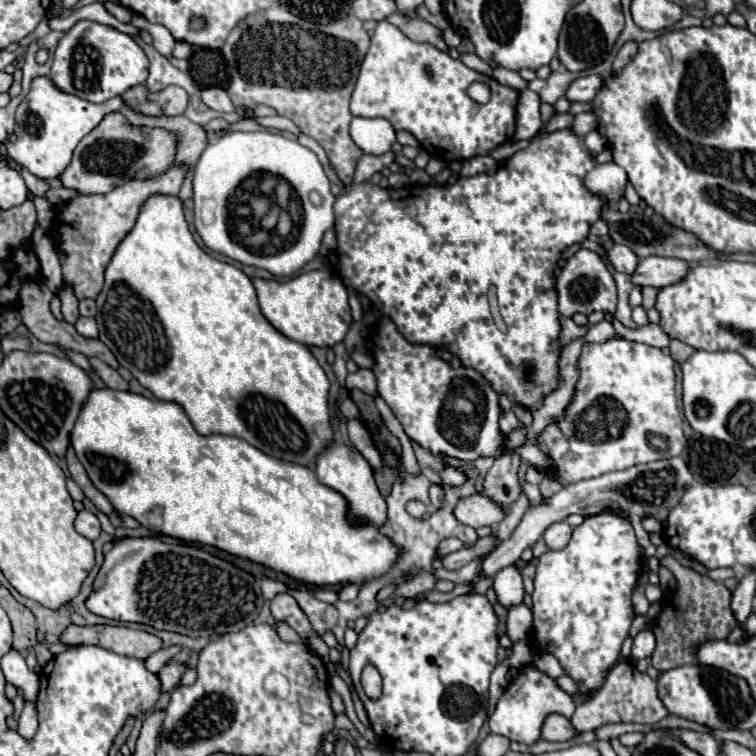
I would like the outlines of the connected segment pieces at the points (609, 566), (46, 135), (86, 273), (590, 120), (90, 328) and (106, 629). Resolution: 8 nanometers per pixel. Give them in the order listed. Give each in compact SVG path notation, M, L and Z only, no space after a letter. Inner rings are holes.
M601 512L589 516L573 528L573 536L563 550L545 552L539 558L535 574L533 600L533 634L531 640L541 644L549 654L553 654L567 676L571 676L581 694L591 694L605 684L607 670L615 666L621 654L621 644L629 634L631 622L635 618L631 594L641 574L641 548L631 522L615 512Z
M35 76L31 80L29 94L23 98L23 102L17 108L17 116L15 116L17 140L7 146L7 158L21 164L37 178L43 180L59 178L59 174L71 162L77 142L85 134L89 134L107 112L123 110L125 108L123 104L125 100L121 96L111 98L105 104L93 104L75 94L65 94L63 90L57 90L57 86L53 86L53 80L49 76Z
M173 166L169 172L161 176L155 176L149 180L129 180L127 184L107 194L73 196L65 204L55 208L51 236L55 236L53 242L55 242L55 250L63 268L63 284L69 284L73 288L73 294L77 296L77 300L85 300L85 298L95 300L99 296L103 288L103 272L115 248L119 246L119 242L135 226L141 204L151 194L157 194L157 192L177 196L185 174L187 174L187 168Z
M591 112L577 114L571 128L573 128L573 132L577 132L579 136L585 136L585 134L589 134L591 130L599 130L599 118L597 118L595 114L591 114Z
M79 316L77 322L75 322L75 330L77 330L81 336L85 336L85 338L97 338L97 336L99 336L95 318L83 318L83 316Z
M69 624L59 636L61 644L97 644L101 648L113 650L123 656L133 658L149 658L157 650L161 650L161 638L131 630L125 626L77 626Z

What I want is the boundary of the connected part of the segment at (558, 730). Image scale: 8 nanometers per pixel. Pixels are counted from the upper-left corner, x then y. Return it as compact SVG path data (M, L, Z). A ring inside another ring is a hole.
M549 714L549 718L545 718L543 728L541 728L541 738L543 740L551 740L551 742L563 742L573 738L577 732L571 726L571 722L561 716L561 714Z

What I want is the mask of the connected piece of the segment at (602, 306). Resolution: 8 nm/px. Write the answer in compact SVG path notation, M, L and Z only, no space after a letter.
M581 248L571 260L567 260L565 268L557 276L557 290L559 290L559 312L561 316L573 316L575 312L591 314L593 310L603 310L615 314L617 306L617 286L615 280L603 262L603 258L593 252Z

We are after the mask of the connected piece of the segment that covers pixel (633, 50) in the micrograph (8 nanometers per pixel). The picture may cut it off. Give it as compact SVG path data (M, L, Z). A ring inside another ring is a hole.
M627 42L627 44L619 50L619 54L617 54L615 62L613 62L613 74L617 76L617 74L623 70L623 66L625 66L635 54L637 54L637 44L635 44L635 42Z

